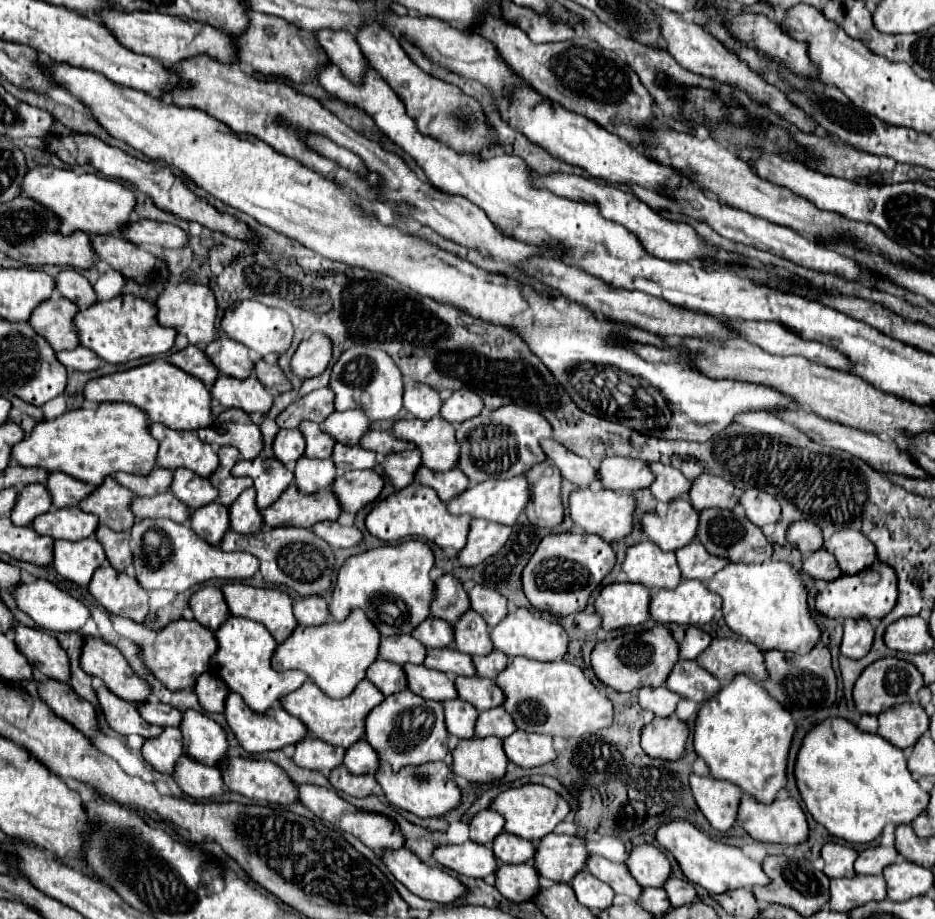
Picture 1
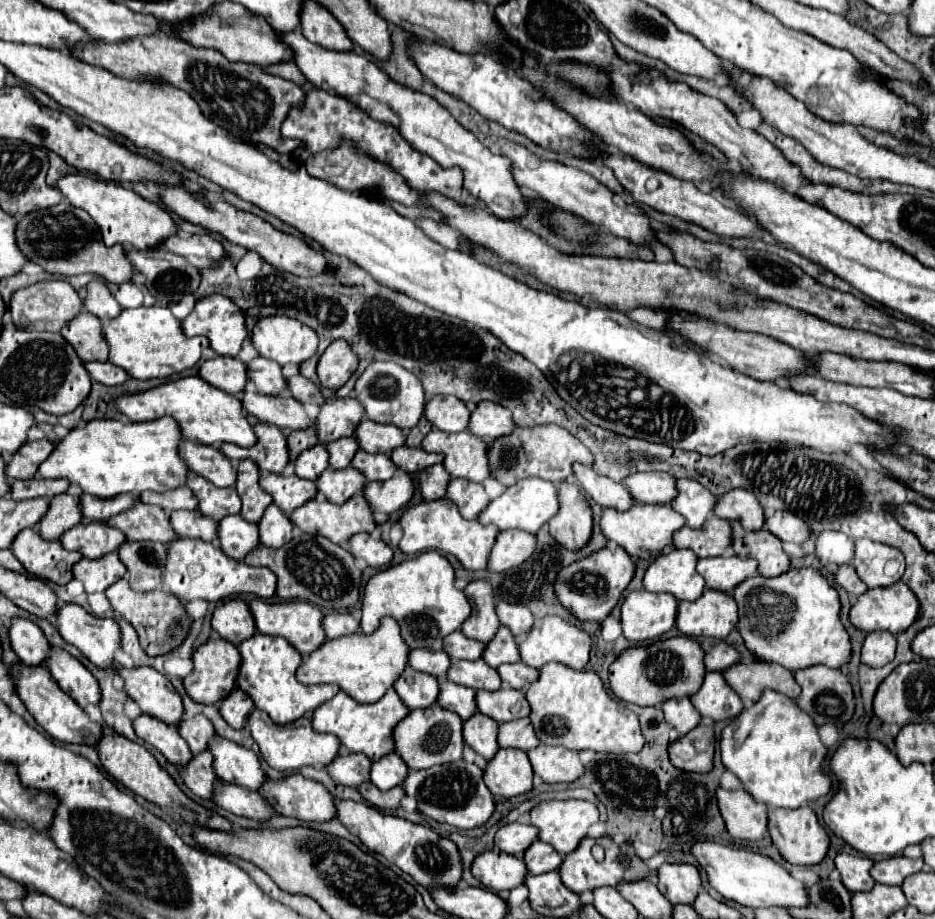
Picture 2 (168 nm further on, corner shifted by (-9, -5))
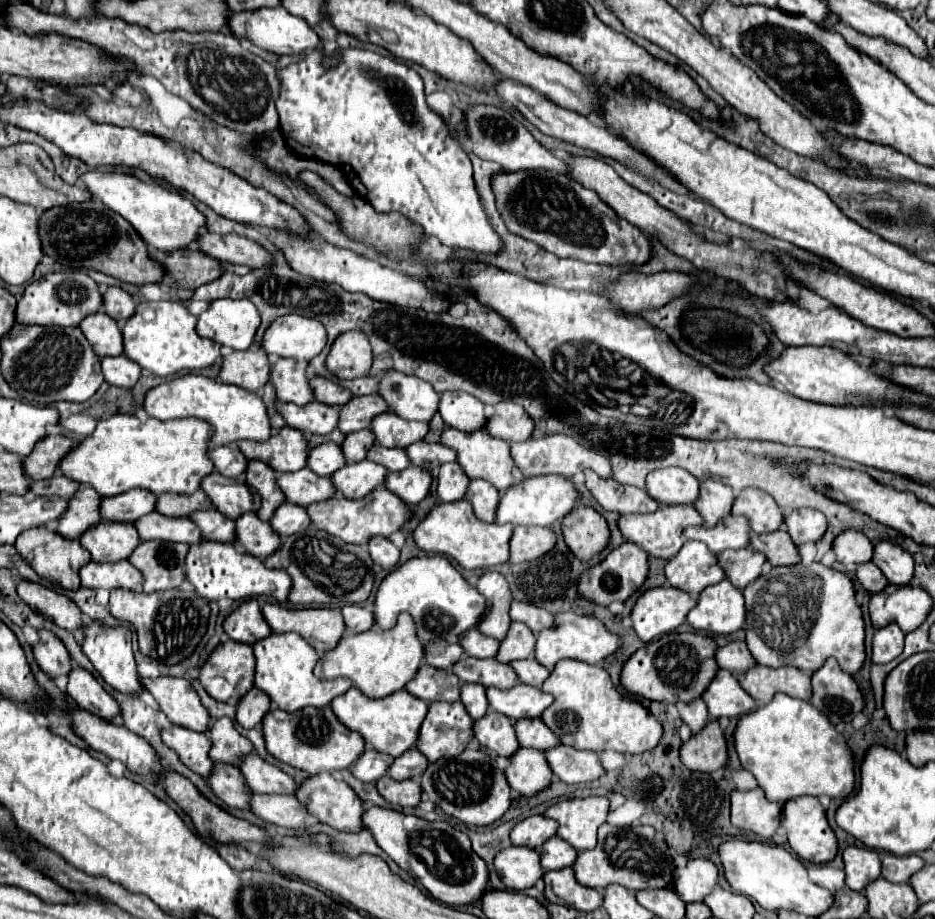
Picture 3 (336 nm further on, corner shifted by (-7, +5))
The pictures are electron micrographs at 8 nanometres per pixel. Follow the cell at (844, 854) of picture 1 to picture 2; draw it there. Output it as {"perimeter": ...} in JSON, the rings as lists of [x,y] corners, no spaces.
{"perimeter":[[[838,854],[836,856],[836,868],[842,874],[842,884],[850,890],[850,892],[862,892],[862,890],[872,890],[874,880],[870,878],[868,870],[872,868],[872,860],[870,858],[862,858],[862,856],[852,856],[852,854]]]}

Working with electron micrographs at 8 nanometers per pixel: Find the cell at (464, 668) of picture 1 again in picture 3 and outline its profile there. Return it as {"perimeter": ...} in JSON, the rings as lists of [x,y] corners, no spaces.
{"perimeter":[[[464,654],[460,658],[460,662],[454,664],[452,672],[462,680],[462,682],[472,682],[472,684],[482,684],[484,688],[500,688],[500,690],[508,690],[512,686],[516,686],[518,674],[514,672],[514,668],[510,664],[502,664],[496,658],[472,658],[468,654]]]}

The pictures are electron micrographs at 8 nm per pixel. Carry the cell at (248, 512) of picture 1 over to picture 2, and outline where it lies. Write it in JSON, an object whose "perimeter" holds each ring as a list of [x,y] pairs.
{"perimeter":[[[270,504],[258,522],[260,542],[268,548],[284,546],[288,540],[292,540],[292,530],[294,530],[294,526],[290,524],[288,516],[284,516],[276,508],[276,504]]]}

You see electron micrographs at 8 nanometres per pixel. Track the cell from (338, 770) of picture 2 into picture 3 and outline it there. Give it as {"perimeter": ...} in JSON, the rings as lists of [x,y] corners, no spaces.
{"perimeter":[[[366,748],[366,754],[362,754],[362,758],[352,766],[352,774],[362,782],[374,784],[388,772],[392,762],[394,762],[392,756],[376,752],[372,748]]]}

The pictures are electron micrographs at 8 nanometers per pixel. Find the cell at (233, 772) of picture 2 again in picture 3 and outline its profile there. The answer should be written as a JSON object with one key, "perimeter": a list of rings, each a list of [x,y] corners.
{"perimeter":[[[248,754],[242,762],[240,772],[244,774],[254,794],[296,794],[300,786],[292,776],[268,764],[258,754]]]}

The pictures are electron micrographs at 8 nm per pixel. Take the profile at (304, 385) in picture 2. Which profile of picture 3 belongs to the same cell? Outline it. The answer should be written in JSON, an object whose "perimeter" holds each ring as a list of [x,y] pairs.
{"perimeter":[[[324,376],[310,378],[310,386],[316,394],[316,400],[320,400],[324,404],[330,404],[330,406],[344,406],[354,398],[354,394],[350,390],[342,388],[338,382],[334,382],[330,378],[324,378]]]}

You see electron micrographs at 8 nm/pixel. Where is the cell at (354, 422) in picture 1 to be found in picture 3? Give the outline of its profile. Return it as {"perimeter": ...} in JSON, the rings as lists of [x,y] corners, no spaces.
{"perimeter":[[[386,412],[376,418],[370,428],[376,436],[376,442],[386,448],[406,448],[418,440],[424,440],[430,430],[426,422],[408,422],[394,412]]]}

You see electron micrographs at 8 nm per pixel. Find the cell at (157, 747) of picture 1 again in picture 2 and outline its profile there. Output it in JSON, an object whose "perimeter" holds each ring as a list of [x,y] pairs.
{"perimeter":[[[208,750],[192,756],[188,764],[178,766],[180,778],[184,784],[200,798],[210,798],[212,796],[212,780],[216,774],[212,772],[212,756]]]}

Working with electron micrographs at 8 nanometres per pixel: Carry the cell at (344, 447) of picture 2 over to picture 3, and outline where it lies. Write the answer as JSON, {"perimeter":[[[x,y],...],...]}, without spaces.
{"perimeter":[[[360,430],[358,434],[346,436],[346,440],[344,440],[344,444],[342,444],[342,450],[344,450],[344,454],[346,454],[348,464],[366,460],[366,452],[368,452],[368,448],[374,444],[374,440],[376,440],[376,438],[374,438],[372,430]]]}

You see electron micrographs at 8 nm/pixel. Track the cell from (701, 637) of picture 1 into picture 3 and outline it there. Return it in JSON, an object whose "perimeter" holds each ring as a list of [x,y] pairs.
{"perimeter":[[[734,640],[724,648],[718,648],[716,660],[722,670],[728,670],[732,674],[744,674],[756,666],[756,660],[750,654],[746,642],[740,642],[740,640]]]}

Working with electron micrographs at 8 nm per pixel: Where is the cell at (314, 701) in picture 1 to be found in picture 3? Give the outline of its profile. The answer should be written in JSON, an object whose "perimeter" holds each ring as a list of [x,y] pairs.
{"perimeter":[[[352,686],[346,692],[346,696],[336,698],[332,702],[332,710],[338,714],[338,718],[344,726],[350,726],[350,730],[358,730],[368,746],[372,746],[378,752],[390,754],[394,758],[402,756],[406,750],[410,750],[418,742],[420,726],[428,714],[428,706],[430,706],[428,702],[408,694],[406,690],[402,690],[398,694],[390,694],[388,698],[372,700],[372,698],[364,696],[356,686]]]}

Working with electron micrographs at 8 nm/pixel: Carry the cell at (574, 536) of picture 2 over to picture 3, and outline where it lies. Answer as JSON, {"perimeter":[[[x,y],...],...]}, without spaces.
{"perimeter":[[[576,508],[562,520],[564,540],[582,562],[590,562],[598,556],[610,540],[610,530],[606,520],[594,508]]]}

